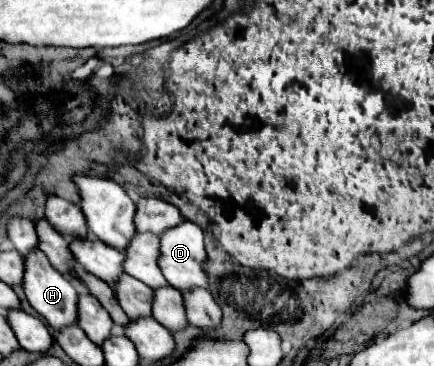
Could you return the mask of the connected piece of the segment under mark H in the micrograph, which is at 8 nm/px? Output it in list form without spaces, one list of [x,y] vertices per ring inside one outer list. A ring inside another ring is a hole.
[[[34,249],[32,253],[24,255],[24,293],[26,293],[28,303],[48,321],[48,325],[54,331],[66,325],[76,325],[78,293],[74,285],[62,273],[56,273],[56,269],[52,269],[48,257],[44,257],[40,249]]]

